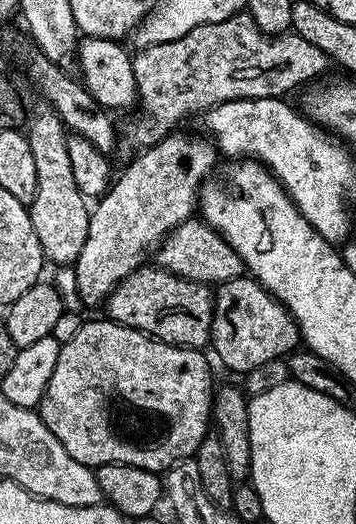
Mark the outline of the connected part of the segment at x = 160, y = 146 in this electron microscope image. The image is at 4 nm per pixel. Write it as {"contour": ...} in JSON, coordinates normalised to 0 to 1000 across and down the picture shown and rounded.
{"contour":[[[486,256],[441,265],[430,275],[413,277],[421,281],[402,294],[382,296],[346,321],[343,334],[334,340],[329,334],[312,345],[309,361],[272,380],[270,391],[256,399],[247,458],[236,458],[236,473],[225,473],[225,489],[202,510],[213,519],[213,550],[233,586],[264,584],[272,576],[275,582],[295,578],[312,557],[413,498],[410,483],[419,477],[424,483],[458,454],[472,452],[508,424],[525,424],[548,406],[562,385],[562,357],[581,334],[604,323],[607,286],[576,261],[520,263],[511,256]]]}

